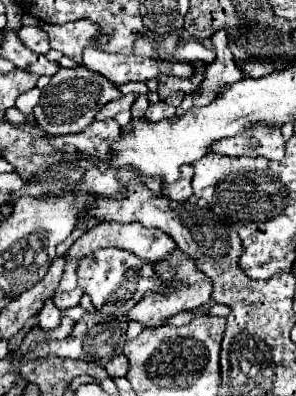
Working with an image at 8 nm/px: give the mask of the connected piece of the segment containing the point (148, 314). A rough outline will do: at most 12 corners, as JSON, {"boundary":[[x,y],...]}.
{"boundary":[[183,250],[153,262],[179,282],[147,292],[127,318],[163,326],[165,318],[199,310],[213,282]]}

